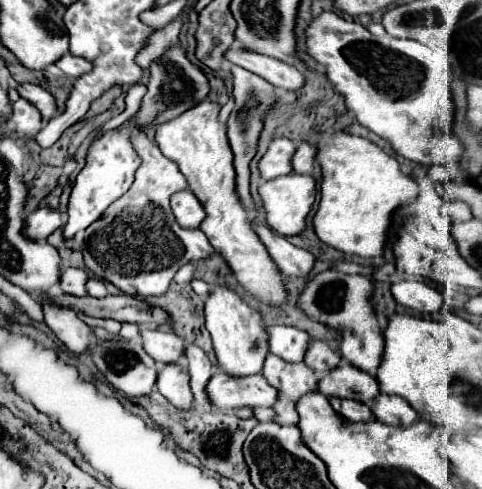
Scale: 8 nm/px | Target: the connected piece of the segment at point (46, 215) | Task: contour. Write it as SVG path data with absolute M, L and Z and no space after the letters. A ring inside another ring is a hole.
M38 208L36 212L28 214L24 218L24 228L22 228L22 236L34 242L46 242L46 238L58 230L64 224L64 220L60 218L58 210L52 208Z

